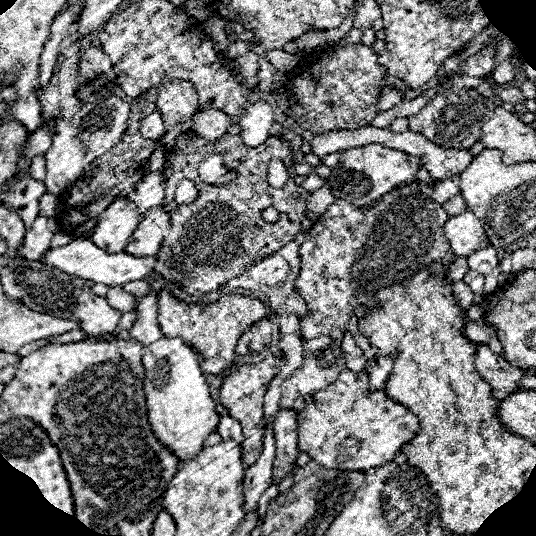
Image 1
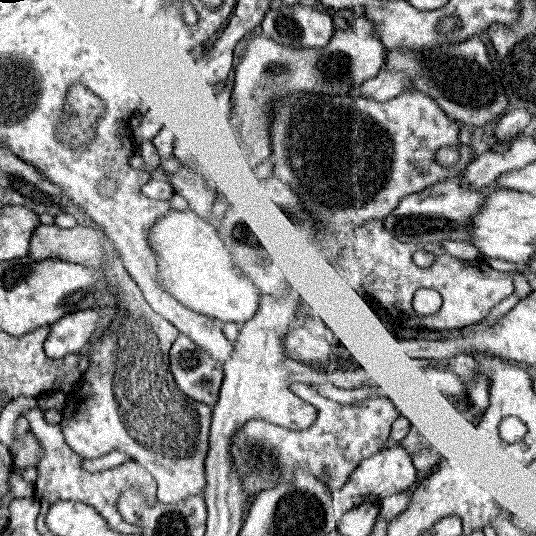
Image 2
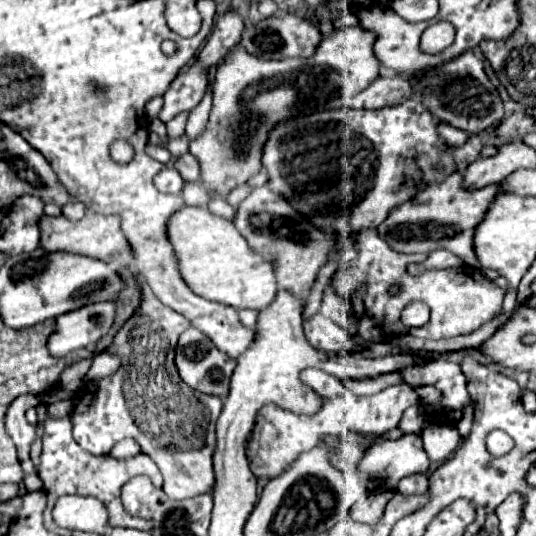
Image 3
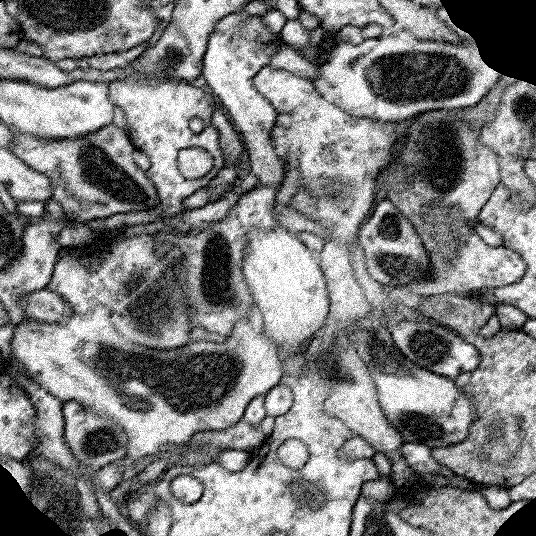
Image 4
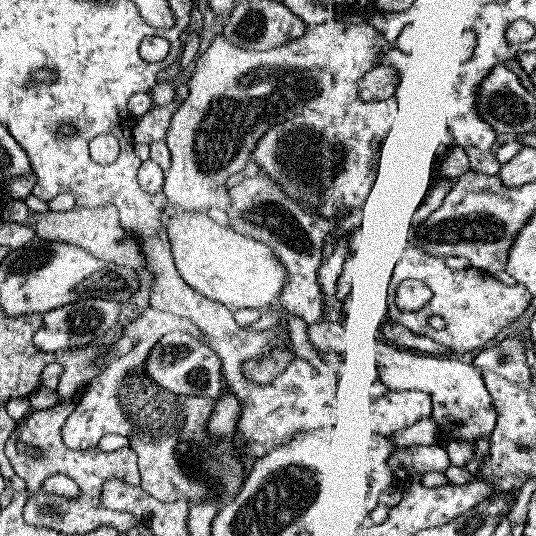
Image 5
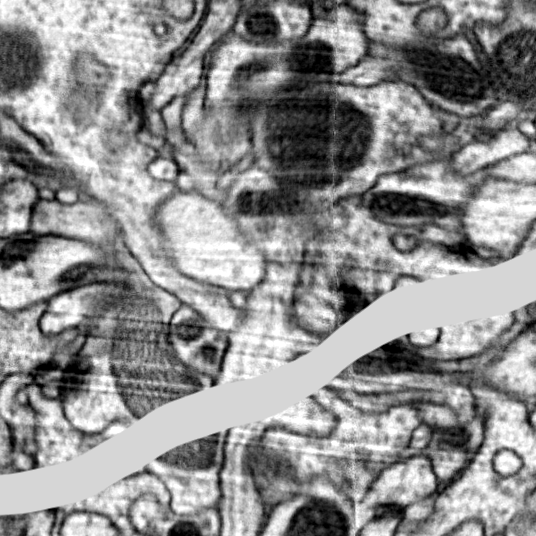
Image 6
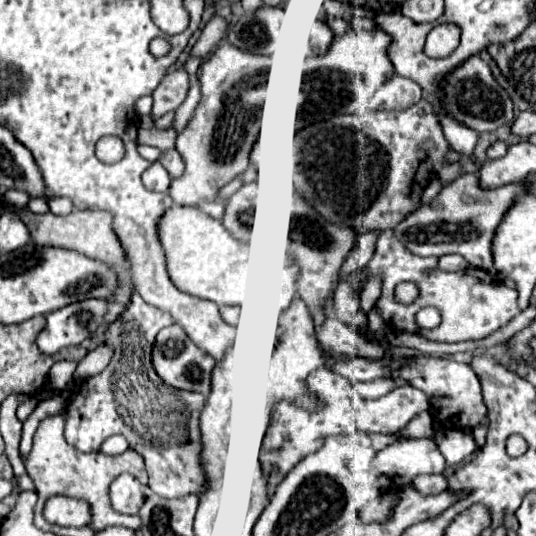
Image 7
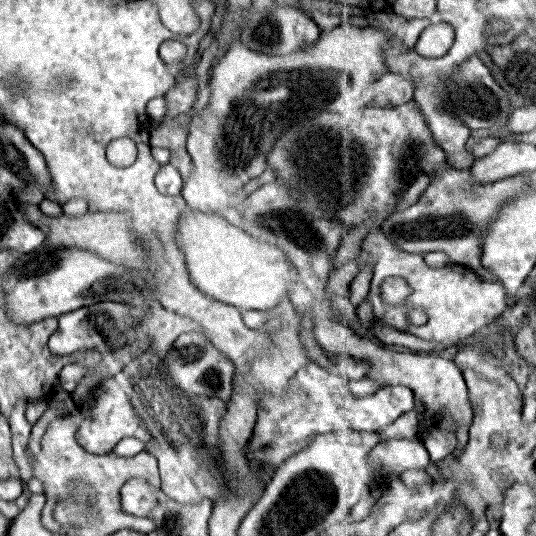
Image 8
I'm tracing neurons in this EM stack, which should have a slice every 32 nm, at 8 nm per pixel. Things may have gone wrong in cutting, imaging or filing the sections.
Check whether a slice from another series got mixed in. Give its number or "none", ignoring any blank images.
1

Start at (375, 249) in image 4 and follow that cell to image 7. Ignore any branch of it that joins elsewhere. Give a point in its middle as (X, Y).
(176, 359)

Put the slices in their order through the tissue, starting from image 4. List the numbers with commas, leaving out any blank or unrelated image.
4, 5, 8, 7, 3, 6, 2

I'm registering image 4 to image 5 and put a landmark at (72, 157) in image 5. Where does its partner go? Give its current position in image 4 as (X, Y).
(322, 471)

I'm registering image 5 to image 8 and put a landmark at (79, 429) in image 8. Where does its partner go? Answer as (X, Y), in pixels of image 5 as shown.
(62, 426)

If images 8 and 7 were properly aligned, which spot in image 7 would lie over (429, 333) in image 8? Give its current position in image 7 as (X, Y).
(442, 336)

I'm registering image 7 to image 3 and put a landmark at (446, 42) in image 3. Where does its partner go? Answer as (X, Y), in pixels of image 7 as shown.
(451, 43)

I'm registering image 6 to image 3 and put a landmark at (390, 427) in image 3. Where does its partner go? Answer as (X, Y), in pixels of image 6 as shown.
(398, 449)

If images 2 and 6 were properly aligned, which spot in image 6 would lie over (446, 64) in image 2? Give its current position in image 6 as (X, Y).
(429, 57)

